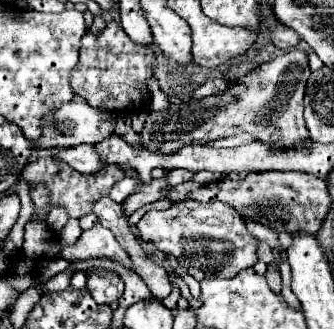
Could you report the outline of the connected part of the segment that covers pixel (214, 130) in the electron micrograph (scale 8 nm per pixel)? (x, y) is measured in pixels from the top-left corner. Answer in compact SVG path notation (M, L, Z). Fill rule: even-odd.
M290 48L262 64L226 92L212 94L196 102L170 104L164 112L150 112L144 130L140 132L142 146L162 150L162 144L168 142L176 142L178 146L206 144L208 140L242 132L250 132L258 138L258 142L274 144L276 148L308 142L308 130L302 116L302 98L308 78L310 68L306 50Z

